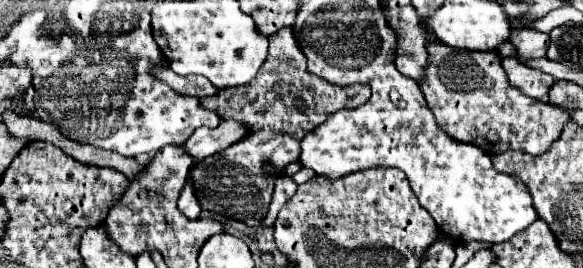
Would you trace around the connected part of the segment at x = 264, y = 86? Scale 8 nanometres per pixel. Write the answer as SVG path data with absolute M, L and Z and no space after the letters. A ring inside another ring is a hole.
M291 26L269 36L267 60L263 62L253 82L237 88L225 88L213 96L201 98L201 106L217 112L221 120L237 120L247 126L247 134L241 138L241 142L235 142L233 146L221 150L221 154L213 154L191 166L189 180L195 186L201 208L239 220L251 228L265 228L263 220L269 212L275 178L285 170L289 162L299 158L301 138L323 120L327 120L327 116L333 112L341 108L357 108L365 104L369 96L371 88L365 84L335 86L307 74L305 54L295 42ZM297 96L305 98L307 114L297 112L293 104ZM265 164L271 164L275 172L269 174Z

